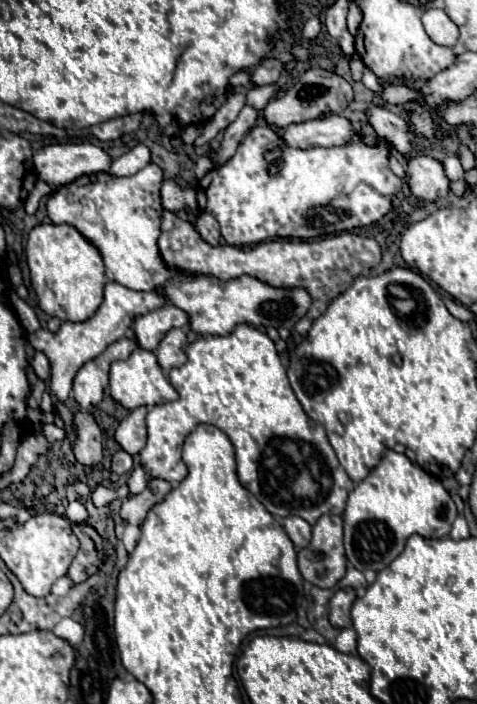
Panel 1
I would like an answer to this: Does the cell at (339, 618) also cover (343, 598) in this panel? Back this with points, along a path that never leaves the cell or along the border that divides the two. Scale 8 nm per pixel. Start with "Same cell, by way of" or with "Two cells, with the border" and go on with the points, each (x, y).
Same cell, by way of (343, 615)

